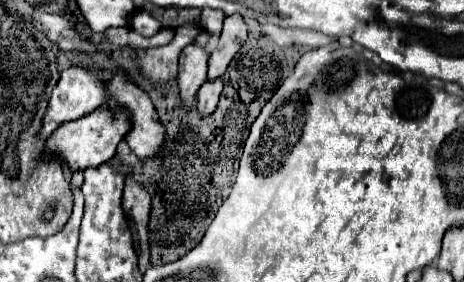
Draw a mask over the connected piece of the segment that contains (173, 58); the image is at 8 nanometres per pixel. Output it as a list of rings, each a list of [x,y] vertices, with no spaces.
[[[184,24],[176,30],[176,36],[170,44],[162,48],[150,48],[138,52],[138,64],[142,72],[154,82],[168,82],[178,74],[178,56],[180,52],[196,38],[196,26]]]

